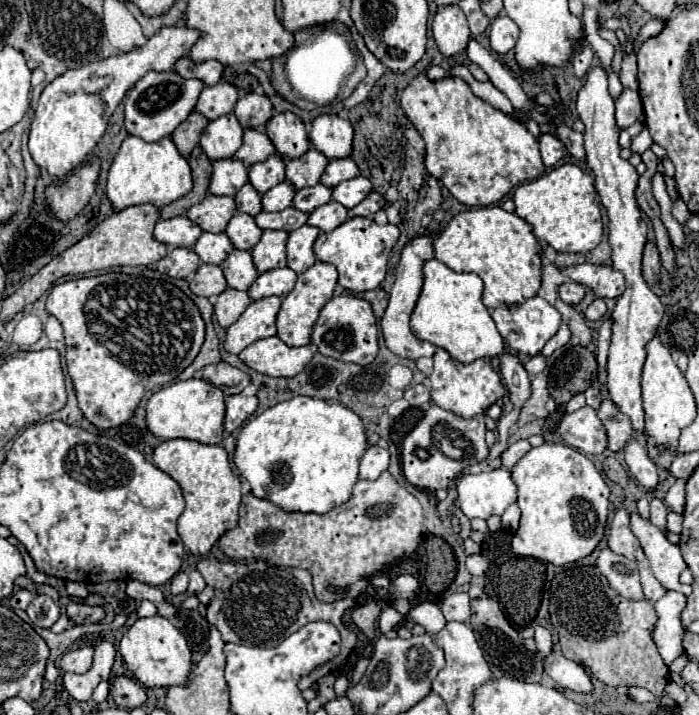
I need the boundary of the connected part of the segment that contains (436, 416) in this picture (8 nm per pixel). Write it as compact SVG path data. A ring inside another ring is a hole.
M431 406L425 414L425 418L419 422L419 426L407 434L407 438L403 440L403 448L401 448L401 464L403 464L403 474L405 478L421 488L421 490L429 490L435 492L439 488L449 490L453 486L453 482L473 464L481 464L487 460L489 456L489 448L485 444L485 424L483 424L483 414L475 416L475 418L459 418L453 412L447 412L439 406ZM417 448L425 448L429 452L427 460L419 460L415 450Z

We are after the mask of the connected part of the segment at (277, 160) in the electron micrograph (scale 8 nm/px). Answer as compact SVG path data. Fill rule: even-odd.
M273 154L265 162L249 166L249 182L261 194L265 194L269 188L273 188L283 180L285 180L285 160L281 154Z

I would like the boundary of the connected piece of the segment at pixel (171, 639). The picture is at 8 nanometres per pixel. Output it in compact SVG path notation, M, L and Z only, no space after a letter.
M163 616L139 618L121 638L119 642L121 656L129 668L129 672L141 682L145 688L155 686L179 686L187 684L191 672L191 650L187 646L185 636Z

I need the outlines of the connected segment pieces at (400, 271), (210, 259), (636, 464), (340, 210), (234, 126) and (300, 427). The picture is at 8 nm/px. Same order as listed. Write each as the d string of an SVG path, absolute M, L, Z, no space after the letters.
M421 234L421 236L415 236L413 240L409 240L401 252L401 260L397 264L397 274L395 274L395 284L391 288L391 294L389 294L389 304L387 304L387 310L381 318L381 328L383 328L383 338L385 338L385 344L387 348L401 356L401 358L409 358L409 360L417 360L417 358L431 358L435 354L435 346L429 344L429 342L423 342L419 340L411 328L409 328L409 318L413 314L413 308L417 304L417 296L421 294L421 272L423 272L423 264L425 260L431 260L433 258L433 236L431 234Z
M203 232L201 238L197 240L197 244L193 246L193 250L207 264L223 264L225 258L229 256L229 252L233 252L235 248L225 232L221 232L221 234Z
M629 442L625 446L625 462L629 466L629 472L637 478L637 482L645 488L645 490L655 490L655 486L659 484L659 474L657 474L657 466L653 464L653 460L647 454L647 448L639 442Z
M327 202L323 206L319 206L315 212L309 214L309 222L311 226L317 226L319 230L323 232L331 232L335 230L339 224L343 224L347 220L347 208L343 204L337 204L337 202Z
M225 114L217 120L211 120L201 134L201 148L211 160L231 158L243 144L243 128L237 116Z
M295 396L293 400L267 408L247 422L237 438L235 466L239 474L251 484L251 492L257 498L269 498L285 512L325 514L351 498L351 490L359 474L359 460L363 458L365 450L365 428L361 418L351 408L311 396Z

